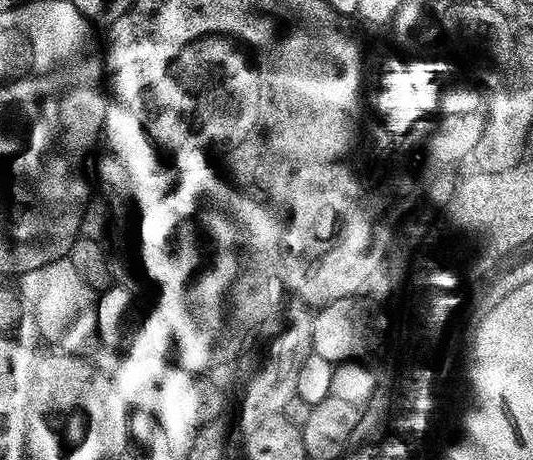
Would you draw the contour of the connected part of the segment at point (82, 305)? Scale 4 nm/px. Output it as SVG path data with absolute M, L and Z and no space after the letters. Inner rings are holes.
M68 259L53 261L44 267L21 274L17 278L16 292L23 304L34 308L34 325L47 346L57 347L64 353L89 354L93 345L99 344L96 290L80 279L76 267Z

